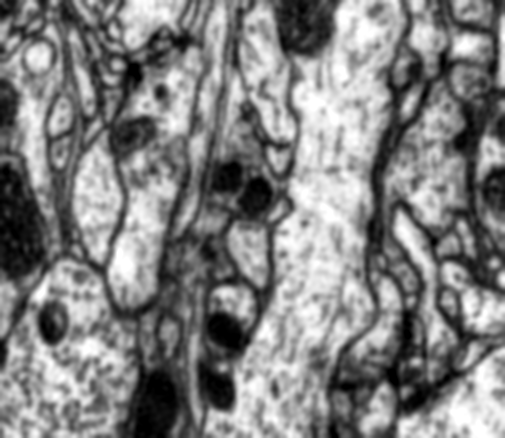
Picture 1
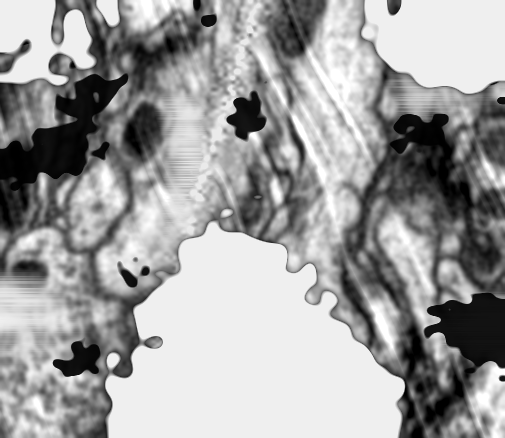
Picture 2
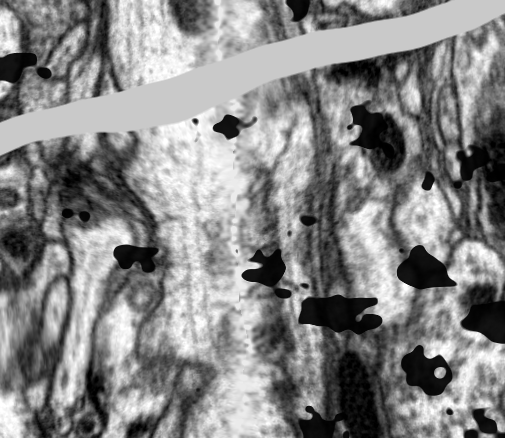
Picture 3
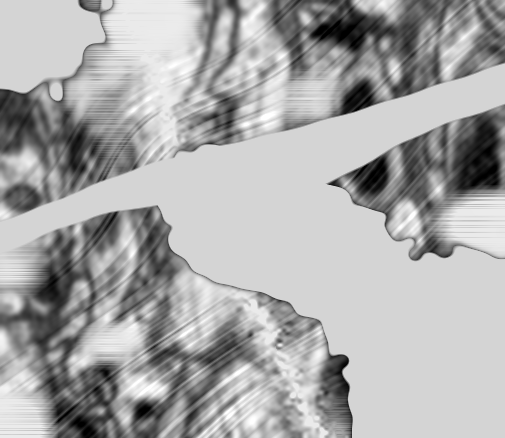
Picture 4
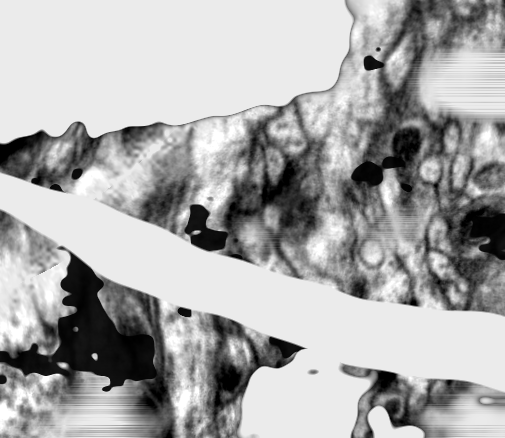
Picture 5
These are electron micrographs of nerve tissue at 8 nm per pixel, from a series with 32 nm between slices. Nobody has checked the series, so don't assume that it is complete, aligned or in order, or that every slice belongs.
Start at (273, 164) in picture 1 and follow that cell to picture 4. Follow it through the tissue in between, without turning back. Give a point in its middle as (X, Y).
(198, 136)

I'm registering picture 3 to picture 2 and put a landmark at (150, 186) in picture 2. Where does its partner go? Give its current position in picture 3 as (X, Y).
(376, 202)

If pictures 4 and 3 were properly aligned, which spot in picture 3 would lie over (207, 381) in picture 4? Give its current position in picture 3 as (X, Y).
(204, 387)

